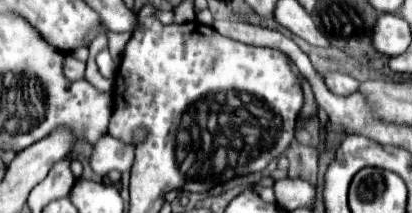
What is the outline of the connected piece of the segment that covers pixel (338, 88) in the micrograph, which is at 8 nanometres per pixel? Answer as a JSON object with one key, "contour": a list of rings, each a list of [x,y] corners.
{"contour":[[[327,73],[325,83],[327,83],[329,91],[335,95],[351,95],[359,89],[359,81],[345,73]]]}

